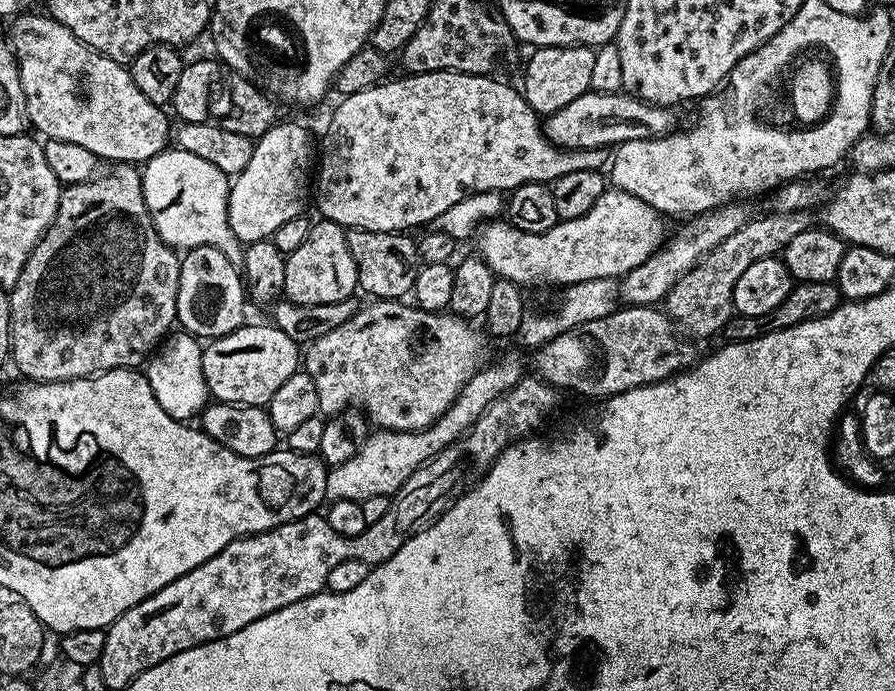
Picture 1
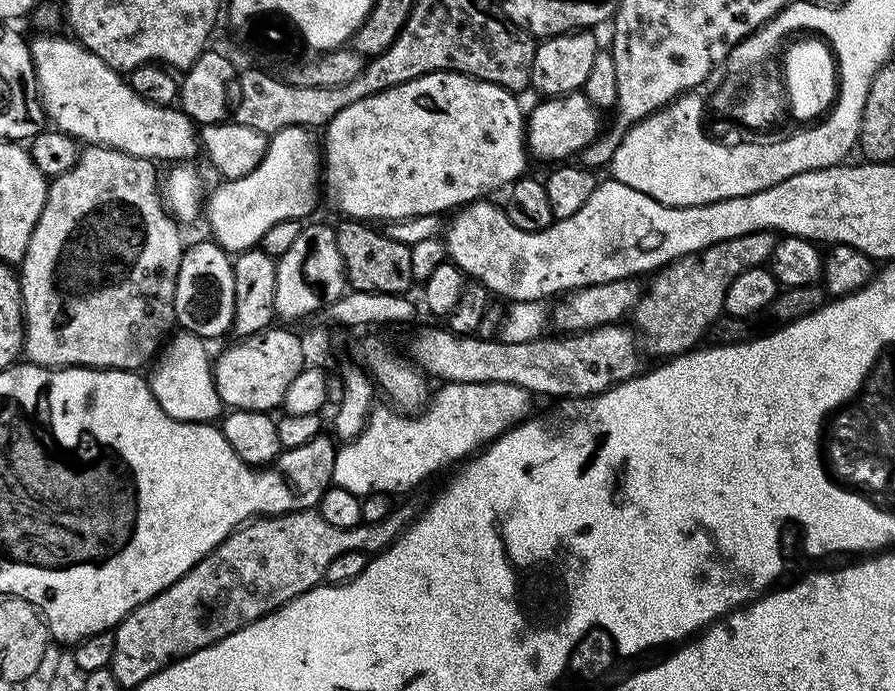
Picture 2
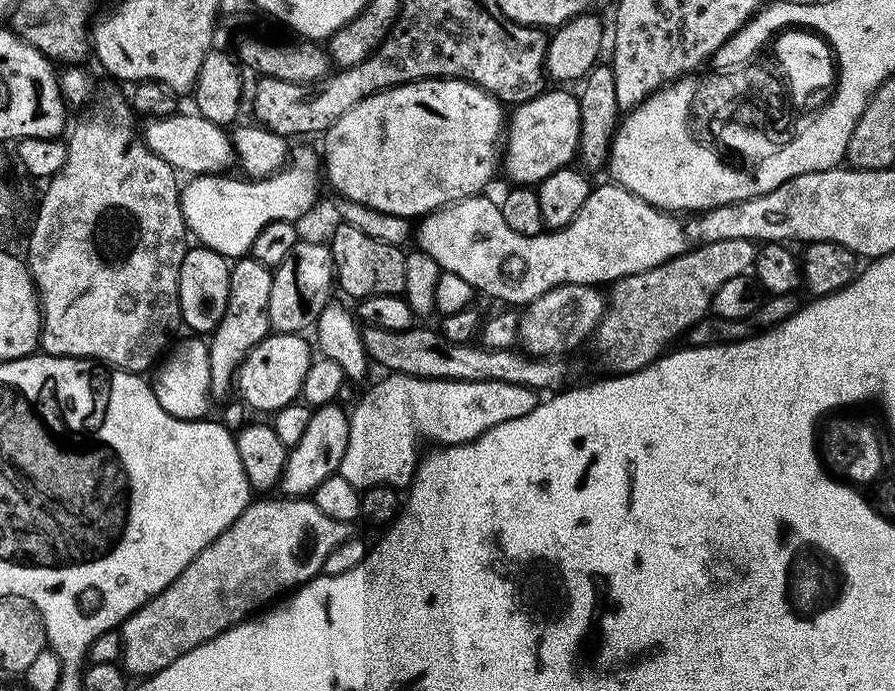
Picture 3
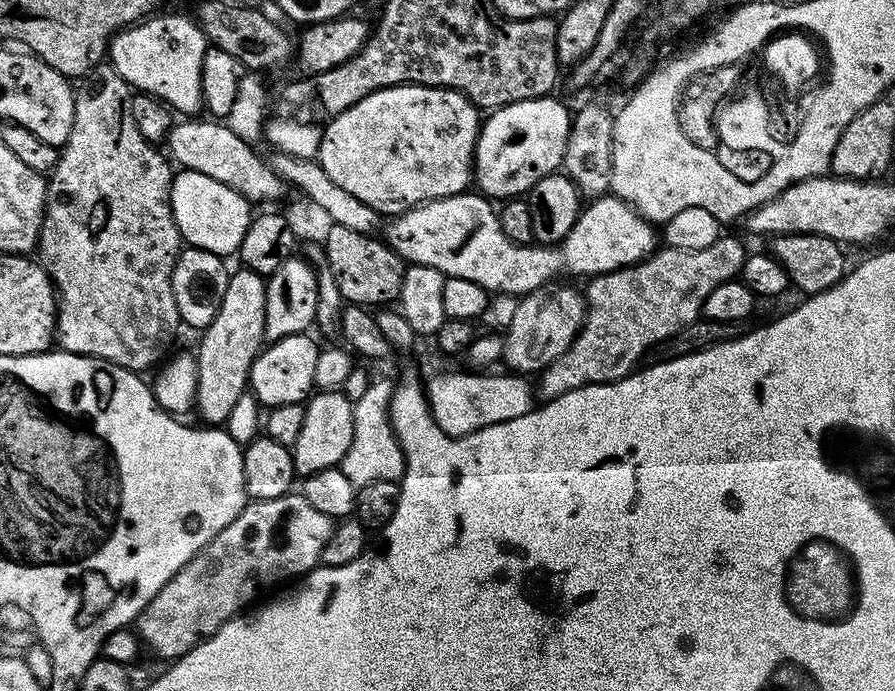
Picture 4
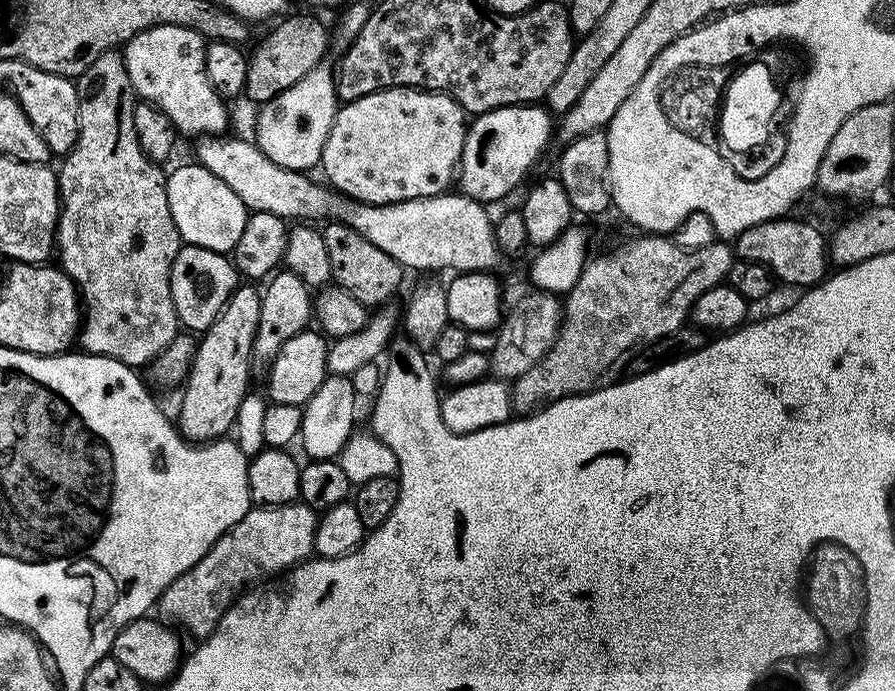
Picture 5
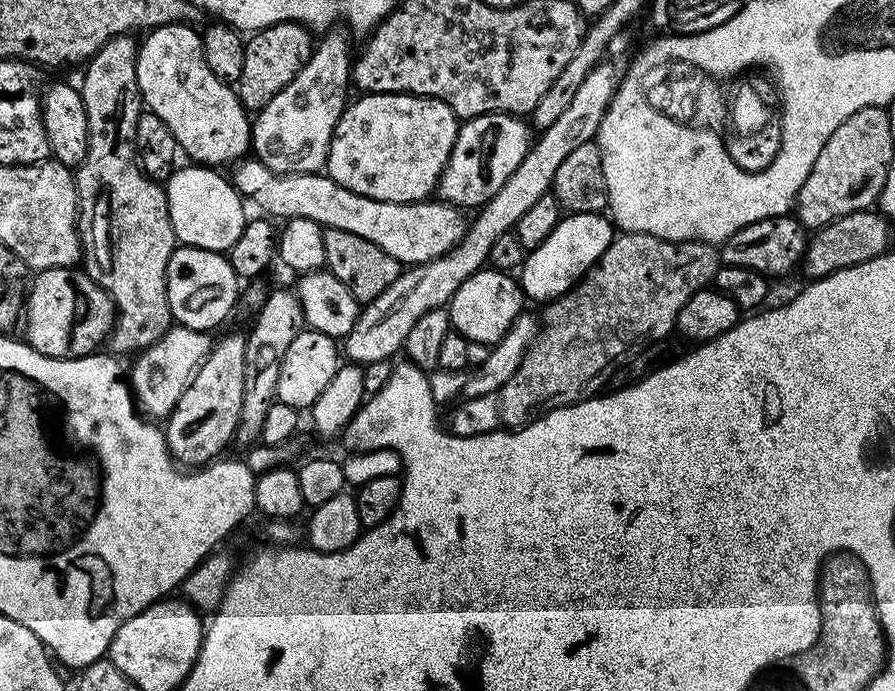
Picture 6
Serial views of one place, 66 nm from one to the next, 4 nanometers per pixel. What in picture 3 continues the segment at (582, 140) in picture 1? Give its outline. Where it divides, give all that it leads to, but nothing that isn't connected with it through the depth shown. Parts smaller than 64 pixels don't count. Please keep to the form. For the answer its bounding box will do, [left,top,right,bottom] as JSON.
[502,90,580,186]

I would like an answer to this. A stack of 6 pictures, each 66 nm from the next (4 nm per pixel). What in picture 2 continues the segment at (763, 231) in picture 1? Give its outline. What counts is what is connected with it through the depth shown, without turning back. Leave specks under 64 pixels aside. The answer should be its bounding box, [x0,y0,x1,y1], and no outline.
[630,232,777,358]

